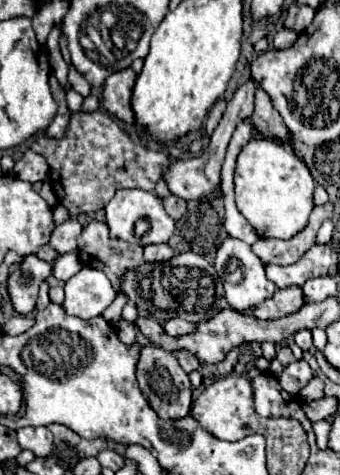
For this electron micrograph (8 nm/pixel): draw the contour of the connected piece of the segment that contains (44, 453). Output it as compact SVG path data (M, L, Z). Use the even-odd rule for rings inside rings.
M22 427L18 431L18 443L36 457L48 457L52 453L52 433L46 427Z

